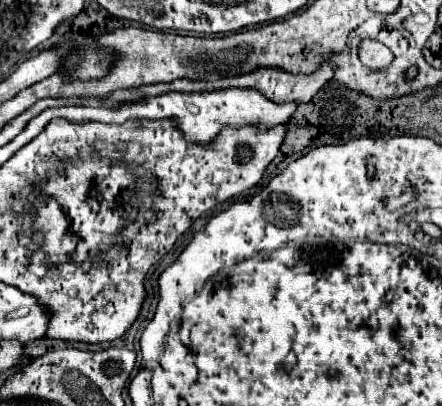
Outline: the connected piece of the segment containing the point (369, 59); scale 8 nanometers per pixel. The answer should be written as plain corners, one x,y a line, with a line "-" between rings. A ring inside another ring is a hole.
363,39
359,45
359,59
371,71
385,71
391,65
395,55
375,39

